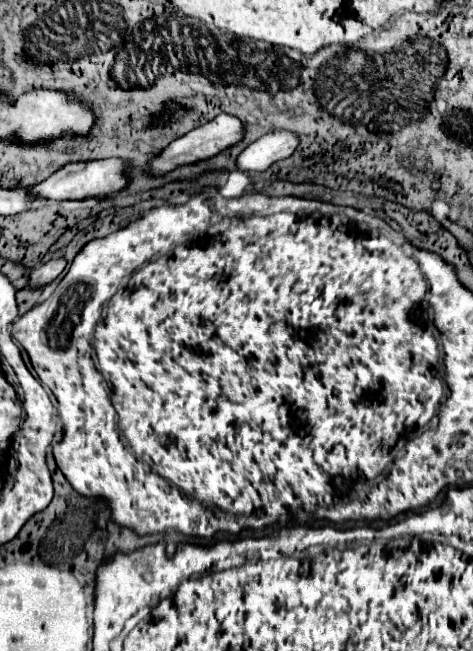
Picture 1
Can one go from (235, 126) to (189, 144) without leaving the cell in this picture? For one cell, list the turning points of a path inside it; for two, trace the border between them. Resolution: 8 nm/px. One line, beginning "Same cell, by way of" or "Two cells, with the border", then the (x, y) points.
Same cell, by way of (211, 131)

